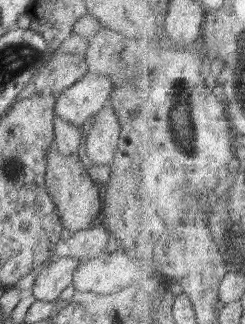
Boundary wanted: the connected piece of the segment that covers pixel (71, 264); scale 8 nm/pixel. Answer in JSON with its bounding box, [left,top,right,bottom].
[30,257,80,302]

